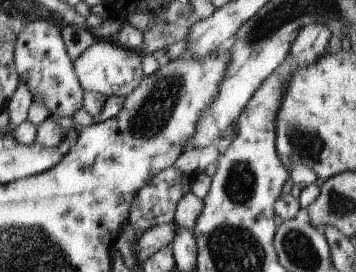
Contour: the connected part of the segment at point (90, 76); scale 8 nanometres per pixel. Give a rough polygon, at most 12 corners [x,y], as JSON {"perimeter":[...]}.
{"perimeter":[[96,42],[73,63],[84,92],[129,95],[143,54]]}

